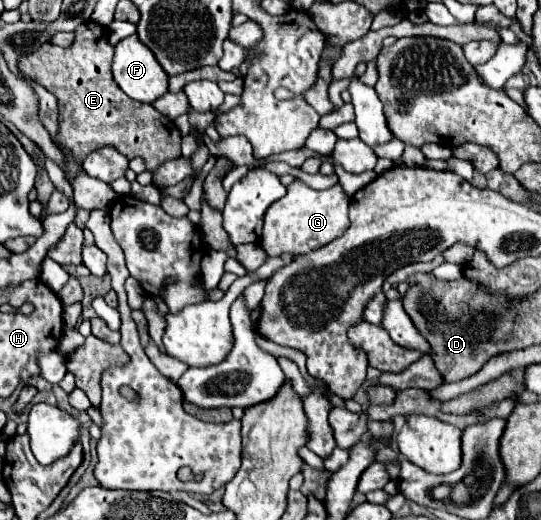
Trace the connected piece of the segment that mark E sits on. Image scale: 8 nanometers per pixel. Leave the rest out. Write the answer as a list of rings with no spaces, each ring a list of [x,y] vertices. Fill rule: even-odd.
[[[87,21],[75,29],[75,43],[71,47],[41,45],[41,49],[21,57],[17,63],[23,77],[37,81],[59,101],[59,131],[53,141],[65,157],[65,179],[77,177],[83,171],[85,157],[105,145],[113,145],[127,159],[143,157],[149,171],[181,155],[181,133],[175,123],[151,105],[125,97],[113,81],[111,61],[113,47],[107,43],[105,27]]]

